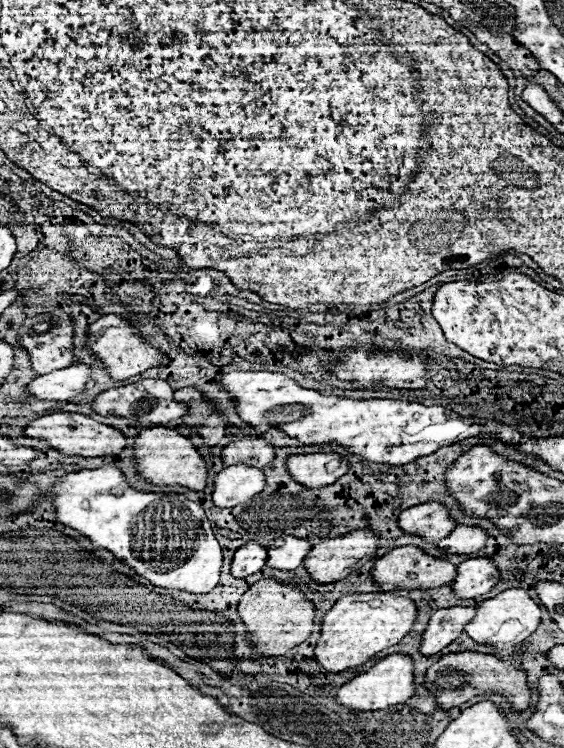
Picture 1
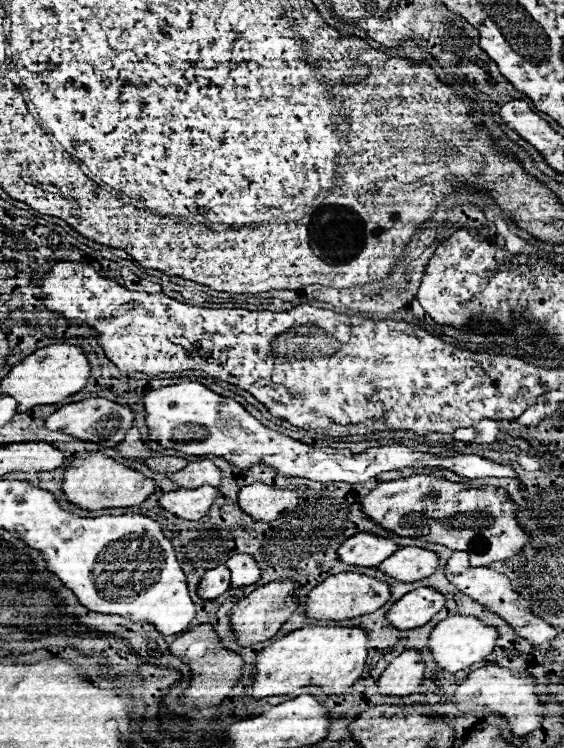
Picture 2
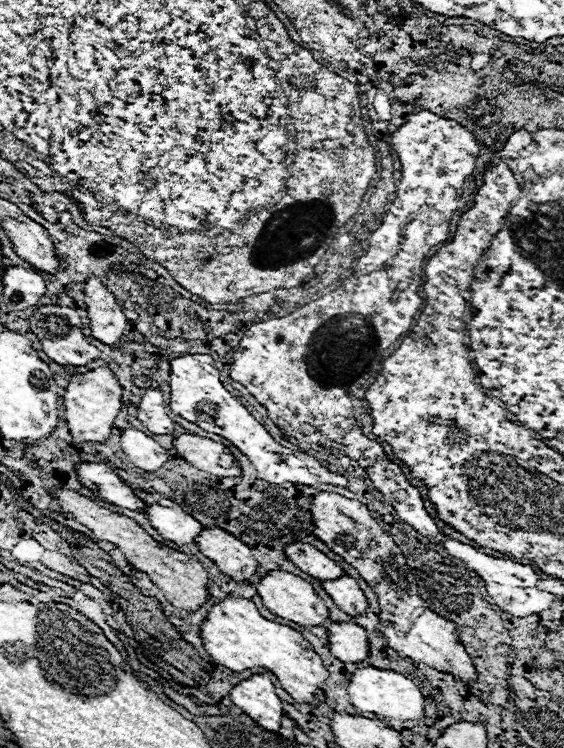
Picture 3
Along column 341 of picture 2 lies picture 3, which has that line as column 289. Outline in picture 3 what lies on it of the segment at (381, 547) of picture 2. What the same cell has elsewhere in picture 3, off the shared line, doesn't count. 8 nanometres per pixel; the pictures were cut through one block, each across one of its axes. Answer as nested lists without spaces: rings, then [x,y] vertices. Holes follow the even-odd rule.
[[[290,544],[286,548],[286,556],[292,564],[296,564],[302,572],[310,574],[312,578],[318,580],[336,580],[340,576],[346,576],[346,572],[342,570],[342,566],[338,566],[334,560],[330,560],[326,554],[322,554],[320,550],[316,550],[310,544]]]

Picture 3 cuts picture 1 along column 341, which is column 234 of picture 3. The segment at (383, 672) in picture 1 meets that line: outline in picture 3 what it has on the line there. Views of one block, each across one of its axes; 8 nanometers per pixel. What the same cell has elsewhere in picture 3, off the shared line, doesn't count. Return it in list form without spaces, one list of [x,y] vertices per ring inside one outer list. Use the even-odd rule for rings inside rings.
[[[254,674],[248,680],[242,680],[230,692],[230,700],[244,710],[252,720],[256,720],[262,728],[278,732],[284,716],[282,700],[274,692],[274,684],[260,674]]]

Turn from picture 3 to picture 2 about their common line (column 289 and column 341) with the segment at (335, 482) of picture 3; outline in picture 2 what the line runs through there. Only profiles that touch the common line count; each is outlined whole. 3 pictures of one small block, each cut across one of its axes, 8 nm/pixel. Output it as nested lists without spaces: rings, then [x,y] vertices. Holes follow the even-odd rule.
[[[182,382],[176,386],[164,386],[152,390],[144,396],[144,408],[146,408],[150,440],[158,442],[164,448],[174,448],[192,456],[204,456],[204,454],[224,456],[238,468],[246,468],[252,464],[268,464],[274,470],[278,470],[282,476],[300,476],[314,482],[346,482],[346,484],[362,484],[368,478],[374,478],[382,472],[402,470],[406,466],[450,468],[464,478],[486,478],[486,476],[516,478],[516,470],[512,466],[498,464],[478,454],[458,454],[442,458],[436,454],[418,452],[416,448],[408,448],[404,444],[374,446],[360,454],[352,454],[346,448],[338,450],[338,448],[304,444],[282,432],[266,428],[242,404],[208,390],[200,382]]]

